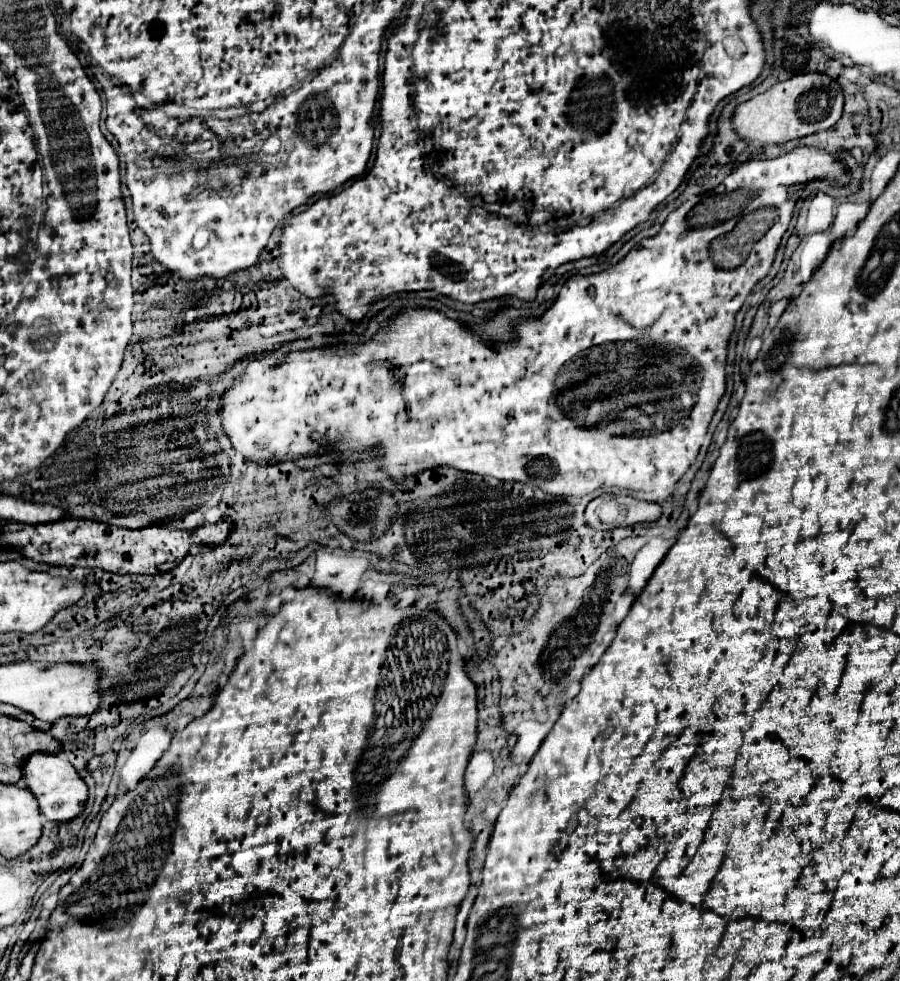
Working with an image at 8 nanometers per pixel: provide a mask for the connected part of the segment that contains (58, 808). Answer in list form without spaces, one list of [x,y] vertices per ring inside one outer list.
[[[33,753],[25,763],[23,763],[23,779],[29,785],[29,791],[39,799],[39,807],[45,819],[57,821],[57,823],[67,823],[79,817],[85,809],[85,803],[89,799],[89,789],[85,781],[79,777],[75,767],[67,761],[63,761],[59,755],[49,755],[49,753]]]

